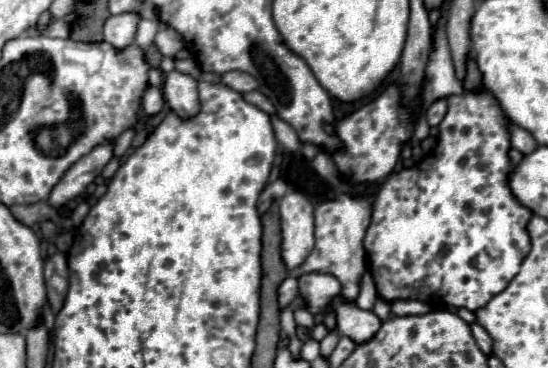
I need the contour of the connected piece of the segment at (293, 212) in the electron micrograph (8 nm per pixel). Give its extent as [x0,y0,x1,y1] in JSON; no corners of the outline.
[280,191,314,271]

